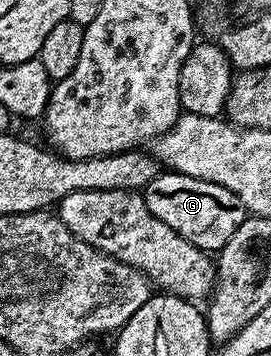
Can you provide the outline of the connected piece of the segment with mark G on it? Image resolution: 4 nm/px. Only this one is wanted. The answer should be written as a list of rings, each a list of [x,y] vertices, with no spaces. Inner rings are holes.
[[[162,171],[144,190],[146,206],[160,223],[168,223],[176,235],[188,239],[198,249],[217,251],[232,239],[232,231],[240,227],[247,217],[245,207],[228,191],[228,187],[220,187],[216,183],[208,183],[204,179],[192,179],[183,173]]]

